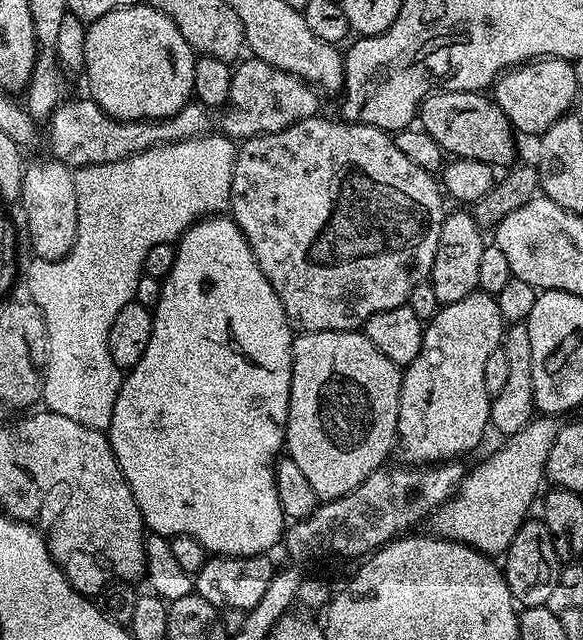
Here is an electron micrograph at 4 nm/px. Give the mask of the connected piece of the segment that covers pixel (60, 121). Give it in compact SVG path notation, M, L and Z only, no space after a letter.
M93 100L85 101L63 101L48 119L48 125L50 125L50 150L54 153L51 155L57 161L65 162L71 168L115 162L121 158L127 158L133 154L144 152L150 146L163 146L166 142L179 142L185 138L199 138L211 129L211 111L197 100L187 101L186 105L180 108L179 111L176 111L174 115L147 121L122 121L120 119L114 119L112 116L106 114Z

